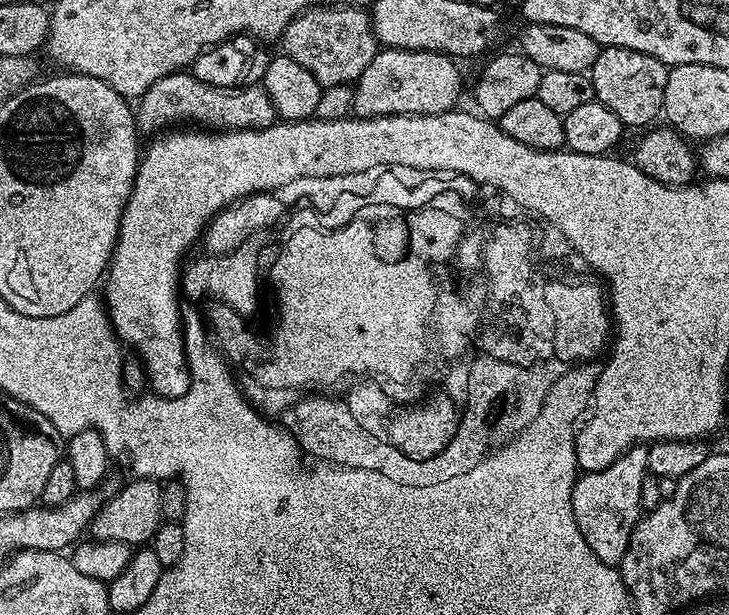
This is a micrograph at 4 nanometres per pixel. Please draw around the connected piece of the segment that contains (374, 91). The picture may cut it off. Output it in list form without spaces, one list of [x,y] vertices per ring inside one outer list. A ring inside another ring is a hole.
[[[381,47],[376,56],[362,70],[362,74],[354,82],[352,93],[351,115],[361,116],[429,116],[438,114],[443,117],[460,100],[460,87],[464,80],[460,77],[460,68],[453,57],[441,52],[427,52],[426,50],[402,50],[401,48]]]

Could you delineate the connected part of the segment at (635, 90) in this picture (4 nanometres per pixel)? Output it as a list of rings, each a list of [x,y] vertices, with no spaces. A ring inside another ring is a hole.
[[[601,47],[598,58],[590,69],[594,99],[606,106],[606,110],[618,114],[625,129],[643,129],[651,125],[655,121],[652,119],[659,117],[664,111],[668,69],[669,65],[658,62],[658,58],[650,58],[650,54],[642,54],[638,50]]]

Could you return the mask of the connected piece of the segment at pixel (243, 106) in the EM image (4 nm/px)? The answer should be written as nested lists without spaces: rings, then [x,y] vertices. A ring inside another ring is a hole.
[[[188,70],[171,72],[158,78],[158,82],[154,82],[154,86],[139,97],[134,111],[137,129],[141,133],[151,134],[160,134],[173,126],[183,125],[180,124],[183,120],[189,120],[192,123],[189,125],[218,132],[231,132],[238,128],[268,128],[278,120],[270,94],[266,94],[260,84],[245,88],[219,88],[202,82]]]

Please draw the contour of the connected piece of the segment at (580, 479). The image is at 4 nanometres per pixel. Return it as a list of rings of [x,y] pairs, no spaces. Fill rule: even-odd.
[[[636,444],[624,451],[606,470],[585,472],[577,475],[576,484],[572,488],[572,513],[582,538],[586,538],[586,546],[602,558],[602,562],[619,566],[626,554],[626,546],[630,546],[630,534],[636,521],[642,515],[639,504],[639,492],[646,475],[647,447]]]

